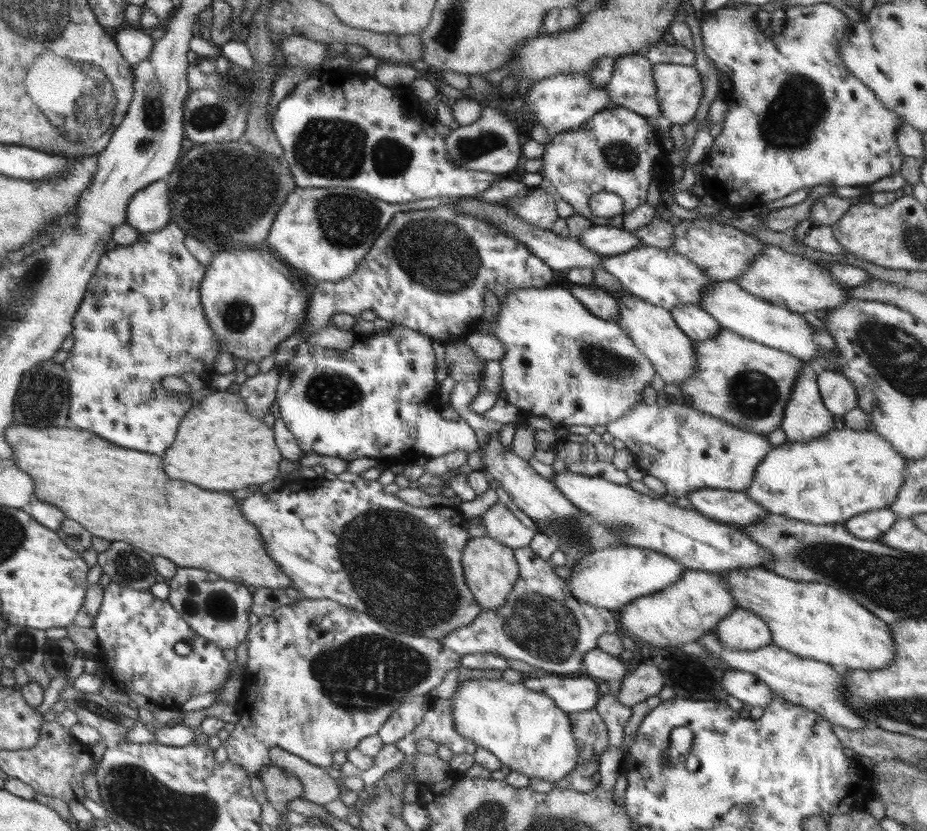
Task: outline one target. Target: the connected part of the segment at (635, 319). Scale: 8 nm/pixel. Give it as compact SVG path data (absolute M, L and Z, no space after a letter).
M626 292L616 297L619 313L614 321L632 339L638 350L649 359L662 380L678 387L680 383L689 379L697 367L695 343L678 328L670 311Z

